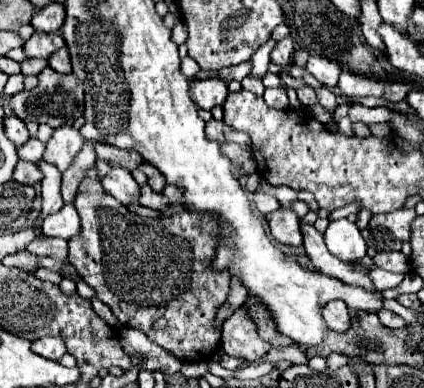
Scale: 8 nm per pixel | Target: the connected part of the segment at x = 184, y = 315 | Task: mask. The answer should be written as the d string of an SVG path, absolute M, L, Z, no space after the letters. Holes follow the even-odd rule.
M91 169L81 183L81 189L75 197L75 209L81 217L81 231L69 239L69 257L67 261L77 269L83 281L95 289L97 299L111 307L113 315L125 325L143 331L153 343L163 347L167 353L173 353L183 363L201 363L209 361L221 339L221 329L215 327L215 315L219 307L229 297L229 271L211 271L211 261L219 241L221 225L207 213L189 213L181 211L169 217L145 219L135 213L129 213L125 205L101 191L99 183L93 183L97 171ZM157 317L167 319L167 327L155 331L151 325Z

